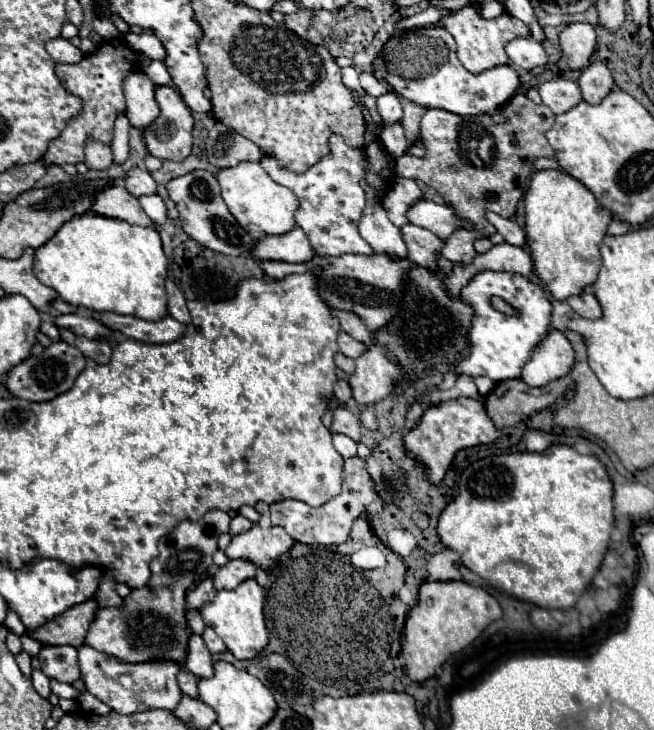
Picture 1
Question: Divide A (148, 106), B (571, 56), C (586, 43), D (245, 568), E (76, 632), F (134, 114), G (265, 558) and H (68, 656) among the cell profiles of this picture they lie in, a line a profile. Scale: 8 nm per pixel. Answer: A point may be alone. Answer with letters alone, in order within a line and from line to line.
A F
B C
D
E
G
H

